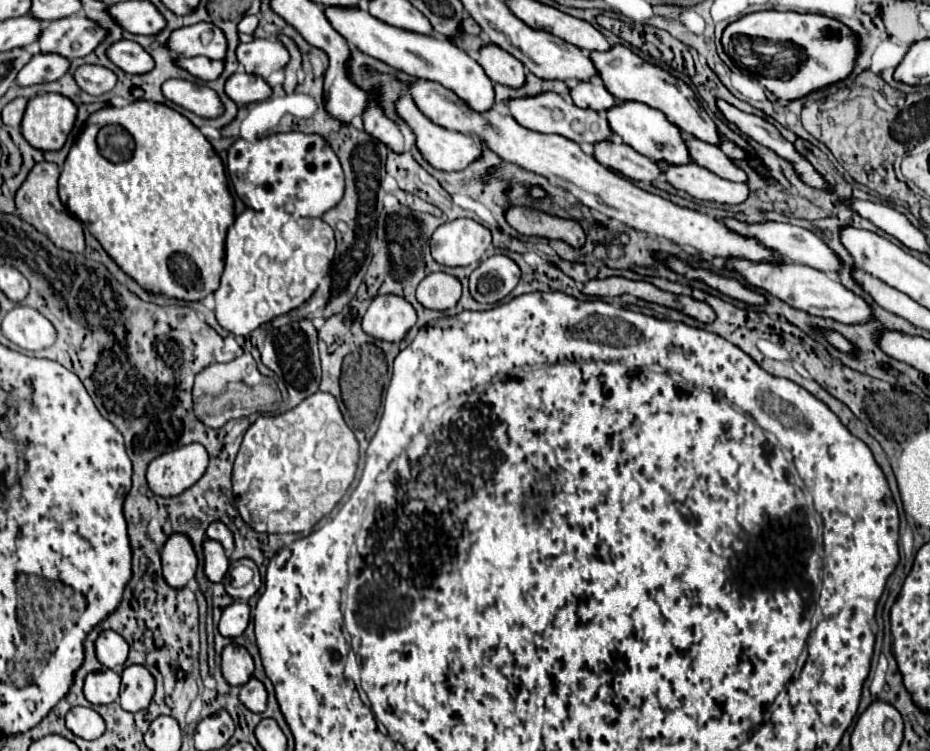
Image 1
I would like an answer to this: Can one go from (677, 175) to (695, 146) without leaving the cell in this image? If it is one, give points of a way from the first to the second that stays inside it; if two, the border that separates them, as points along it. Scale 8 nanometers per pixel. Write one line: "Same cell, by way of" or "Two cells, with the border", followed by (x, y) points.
Two cells, with the border (693, 163), (707, 168), (707, 170), (714, 172), (721, 178), (725, 178), (725, 180), (747, 183)

